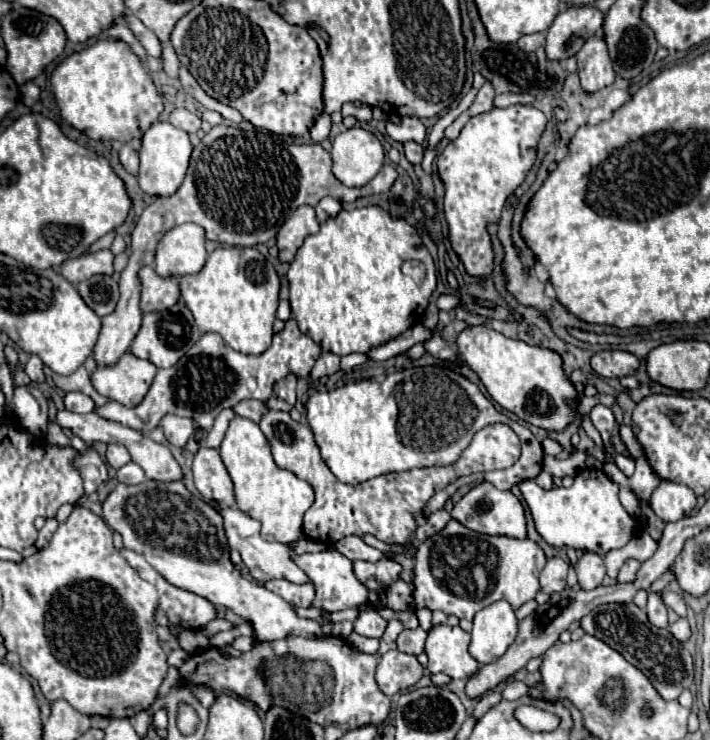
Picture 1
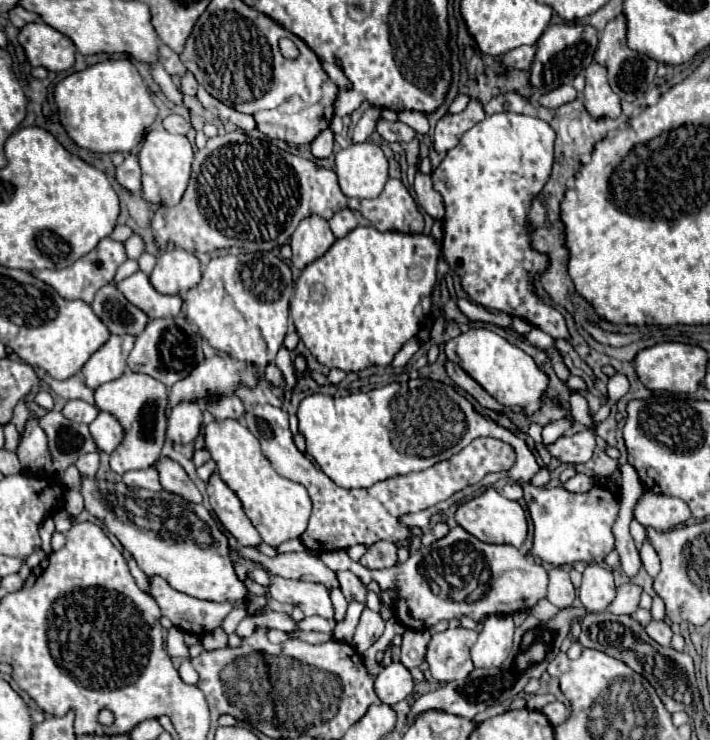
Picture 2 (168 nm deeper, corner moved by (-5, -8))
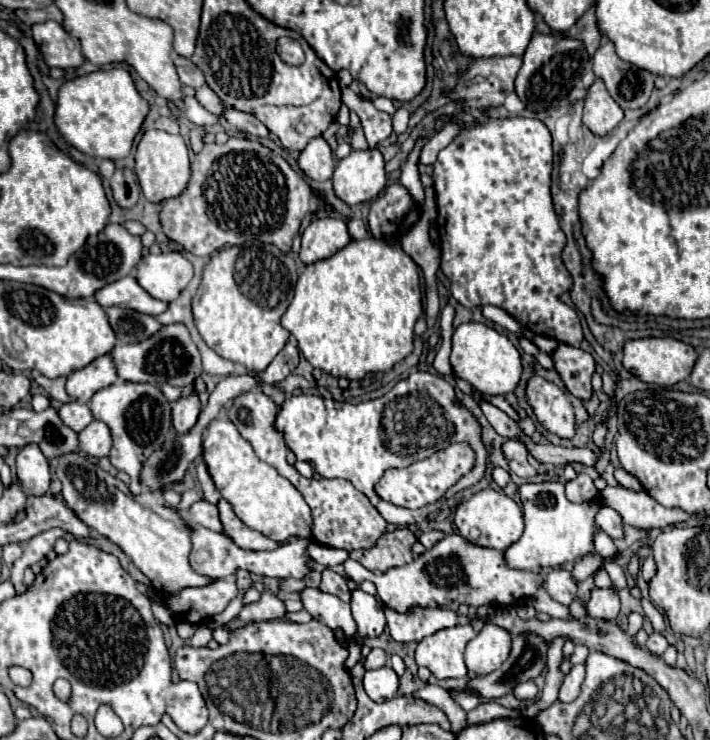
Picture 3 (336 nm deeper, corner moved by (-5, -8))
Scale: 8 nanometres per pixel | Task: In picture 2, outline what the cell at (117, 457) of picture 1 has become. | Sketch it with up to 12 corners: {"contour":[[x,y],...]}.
{"contour":[[126,371],[94,391],[126,437],[112,471],[152,467],[166,441],[168,389]]}

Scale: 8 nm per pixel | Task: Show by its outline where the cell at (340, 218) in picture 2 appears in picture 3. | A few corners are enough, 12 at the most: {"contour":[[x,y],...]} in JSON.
{"contour":[[348,219],[348,233],[352,239],[368,237],[362,219]]}

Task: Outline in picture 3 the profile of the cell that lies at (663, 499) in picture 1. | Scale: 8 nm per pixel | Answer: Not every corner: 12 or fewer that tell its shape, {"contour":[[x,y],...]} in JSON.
{"contour":[[622,485],[600,491],[626,525],[664,529],[688,519],[646,491]]}

